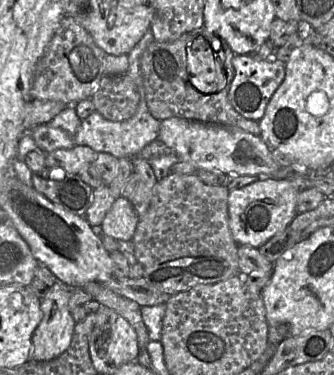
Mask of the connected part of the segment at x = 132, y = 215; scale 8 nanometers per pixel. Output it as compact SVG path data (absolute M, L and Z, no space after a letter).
M120 196L105 215L100 229L116 240L132 240L139 217L132 203Z

